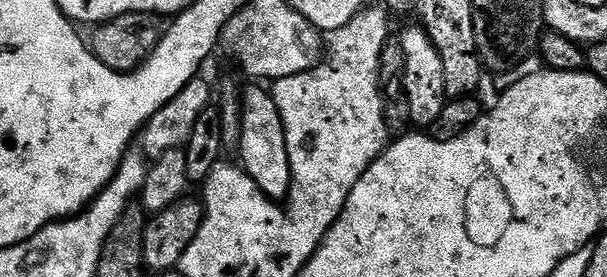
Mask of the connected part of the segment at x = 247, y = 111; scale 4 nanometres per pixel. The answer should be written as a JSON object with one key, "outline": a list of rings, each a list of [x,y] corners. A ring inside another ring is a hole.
{"outline":[[[254,86],[241,93],[242,129],[236,145],[240,167],[260,186],[269,200],[285,201],[290,195],[292,170],[288,162],[288,142],[284,134],[284,122],[273,95],[265,87]],[[242,159],[242,160],[241,160]]]}

